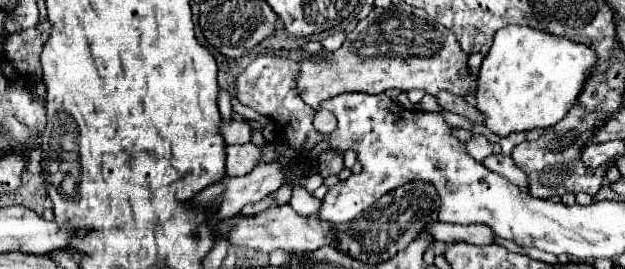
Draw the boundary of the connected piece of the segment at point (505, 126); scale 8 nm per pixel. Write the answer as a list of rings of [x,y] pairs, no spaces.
[[[508,25],[496,33],[494,43],[478,71],[476,107],[486,115],[486,127],[502,137],[512,131],[552,127],[562,121],[562,117],[578,101],[582,85],[586,85],[590,73],[594,73],[596,61],[596,53],[588,45],[574,43],[568,37],[542,33],[540,29],[530,29],[528,25]]]

